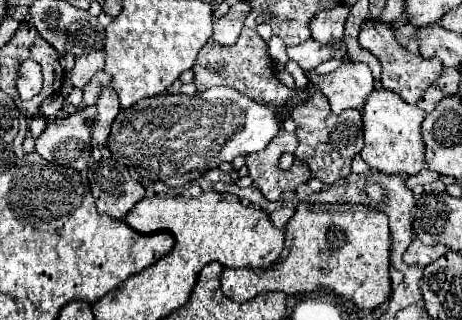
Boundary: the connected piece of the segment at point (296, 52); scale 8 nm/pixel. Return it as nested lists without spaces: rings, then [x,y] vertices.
[[[309,39],[309,41],[297,46],[287,47],[287,54],[291,60],[298,63],[301,69],[311,71],[319,63],[333,59],[339,53],[339,49],[341,49],[341,41],[335,41],[333,45],[331,43],[321,45],[321,43],[313,41],[313,39]]]

